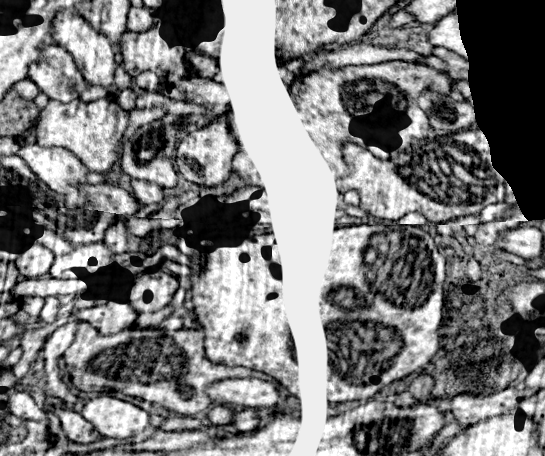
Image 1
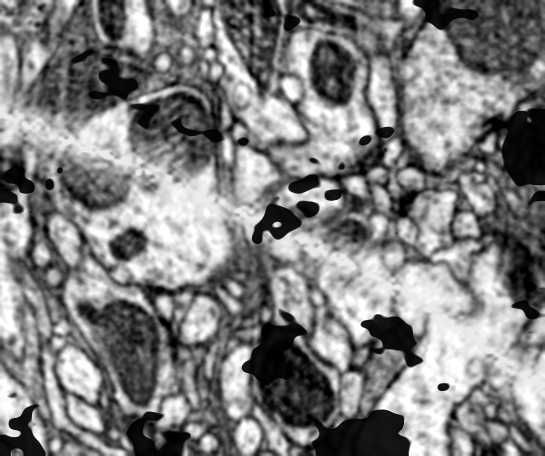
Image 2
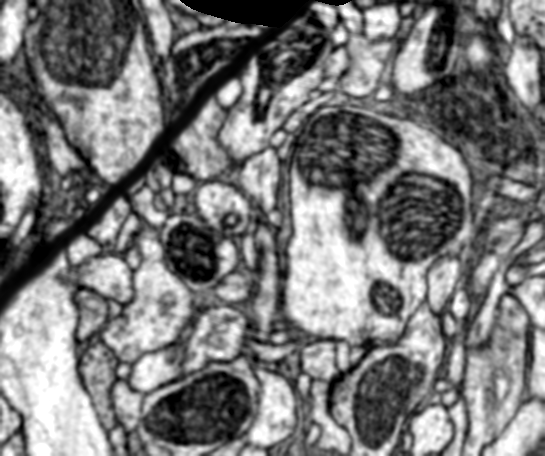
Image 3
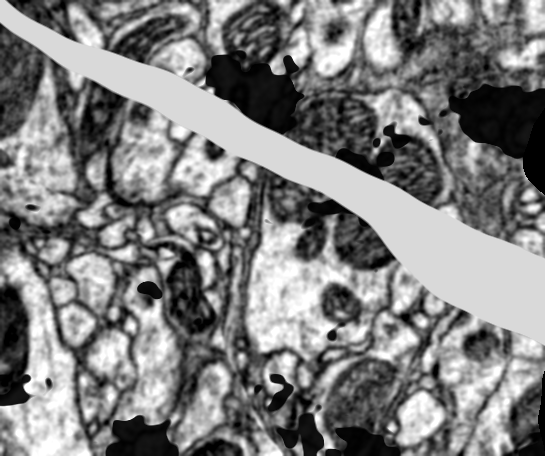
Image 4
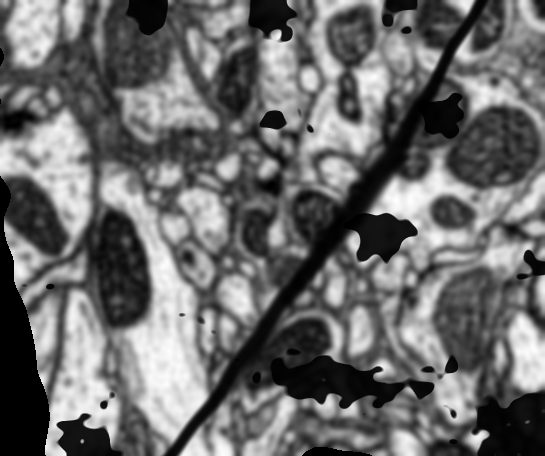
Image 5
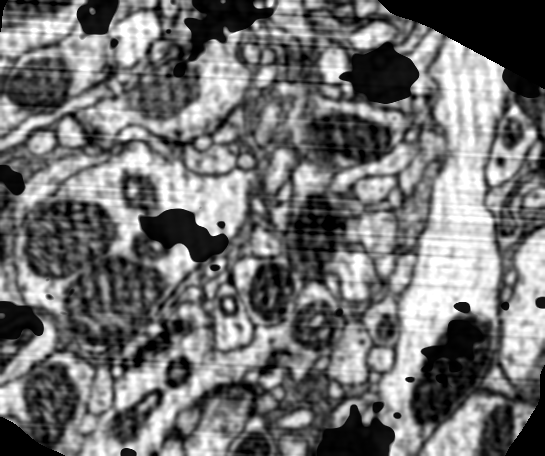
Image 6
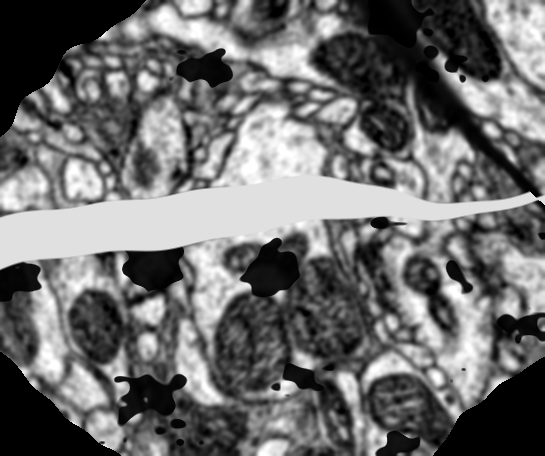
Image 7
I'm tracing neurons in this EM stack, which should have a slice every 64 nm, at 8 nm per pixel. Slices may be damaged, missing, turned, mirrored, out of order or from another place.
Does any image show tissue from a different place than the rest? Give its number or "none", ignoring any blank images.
none

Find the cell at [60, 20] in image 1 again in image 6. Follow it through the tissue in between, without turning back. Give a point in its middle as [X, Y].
[315, 239]

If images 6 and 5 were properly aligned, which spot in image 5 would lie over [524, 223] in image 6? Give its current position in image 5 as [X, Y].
[124, 439]

